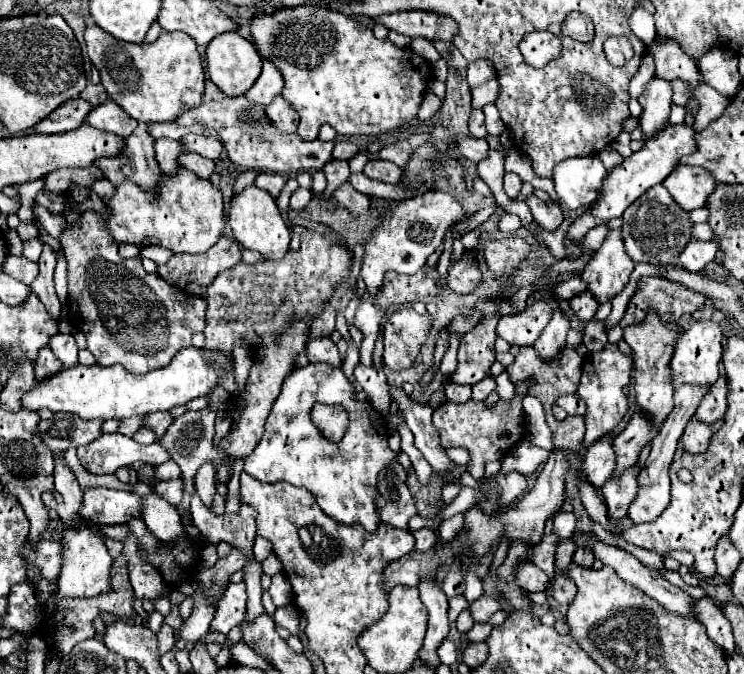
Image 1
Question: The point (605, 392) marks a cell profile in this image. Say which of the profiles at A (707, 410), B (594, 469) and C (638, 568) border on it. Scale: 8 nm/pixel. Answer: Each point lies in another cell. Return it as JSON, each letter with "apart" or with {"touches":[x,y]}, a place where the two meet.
{"A":"apart","B":{"touches":[598,439]},"C":"apart"}

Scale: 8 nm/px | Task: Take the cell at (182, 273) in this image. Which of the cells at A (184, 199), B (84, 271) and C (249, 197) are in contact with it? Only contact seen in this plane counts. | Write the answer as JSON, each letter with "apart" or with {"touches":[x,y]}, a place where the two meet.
{"A":{"touches":[201,252]},"B":{"touches":[168,282]},"C":{"touches":[237,242]}}

